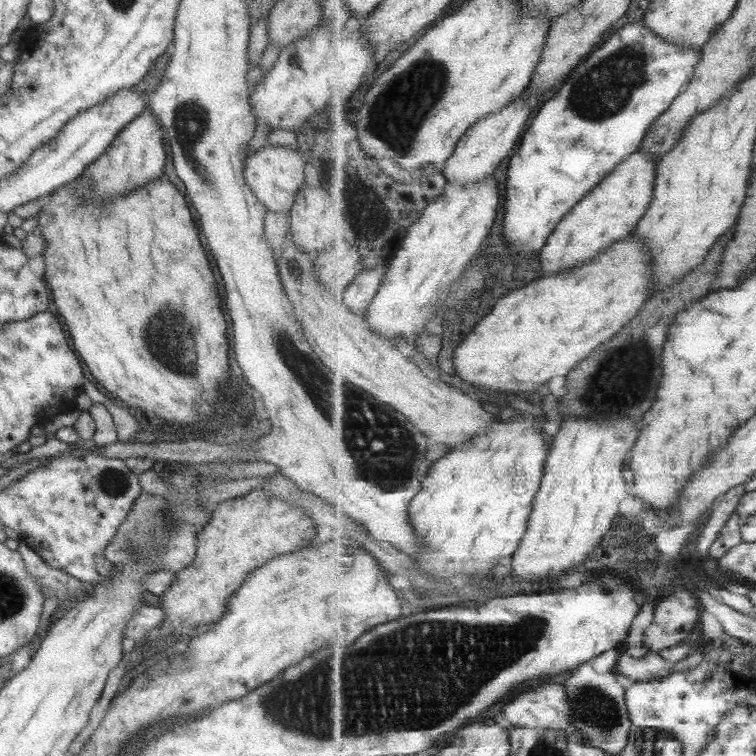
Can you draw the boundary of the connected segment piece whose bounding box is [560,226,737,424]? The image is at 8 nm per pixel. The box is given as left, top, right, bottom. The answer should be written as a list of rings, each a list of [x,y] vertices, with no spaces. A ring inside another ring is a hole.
[[[734,226],[717,242],[709,258],[694,273],[688,275],[682,283],[676,283],[672,289],[648,300],[644,312],[640,311],[639,315],[613,340],[600,346],[598,352],[594,352],[594,356],[586,360],[586,364],[582,362],[576,367],[576,370],[568,376],[570,394],[561,397],[561,411],[565,419],[579,416],[579,418],[595,420],[600,424],[619,422],[619,420],[636,420],[638,424],[642,424],[646,414],[658,402],[658,390],[664,380],[662,354],[665,352],[672,325],[681,312],[708,296],[708,294],[698,294],[698,282],[702,284],[704,280],[710,282],[712,276],[719,272],[728,243],[735,237],[736,232],[737,226]]]

